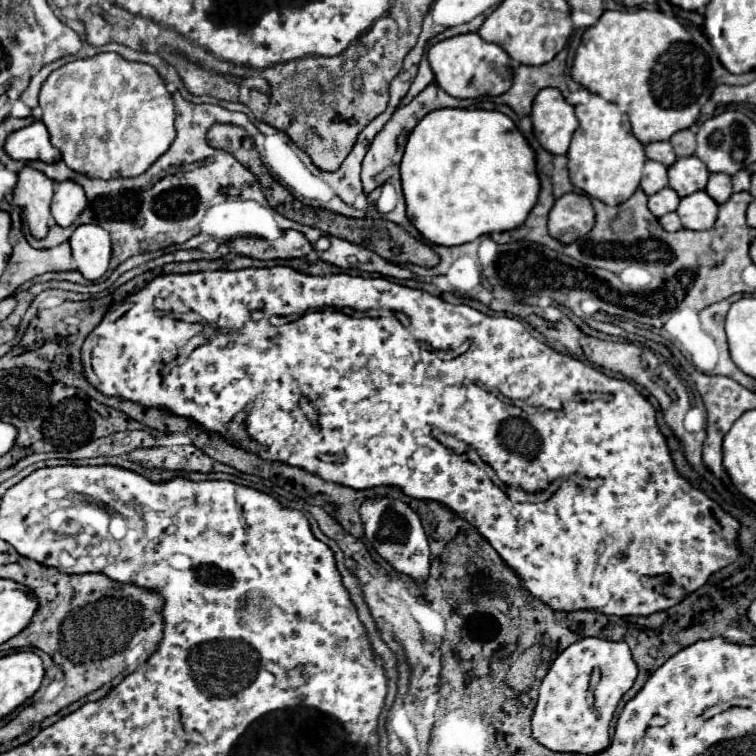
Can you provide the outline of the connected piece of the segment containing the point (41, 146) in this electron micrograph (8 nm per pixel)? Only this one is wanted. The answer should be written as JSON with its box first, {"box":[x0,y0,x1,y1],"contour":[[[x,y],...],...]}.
{"box":[5,122,61,162],"contour":[[[33,122],[7,138],[5,150],[15,160],[43,160],[43,162],[59,162],[61,152],[51,144],[47,126],[43,122]]]}

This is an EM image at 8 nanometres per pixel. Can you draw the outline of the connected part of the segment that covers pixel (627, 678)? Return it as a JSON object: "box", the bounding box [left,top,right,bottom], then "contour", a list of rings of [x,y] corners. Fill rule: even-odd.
{"box":[531,638,637,754],"contour":[[[585,638],[575,642],[555,658],[555,662],[551,664],[547,676],[539,686],[539,700],[531,720],[533,738],[541,742],[545,748],[557,750],[557,752],[597,754],[605,750],[609,746],[609,728],[615,708],[621,696],[631,688],[635,678],[637,678],[637,666],[631,658],[629,646],[611,644],[609,640],[603,640],[603,638]]]}

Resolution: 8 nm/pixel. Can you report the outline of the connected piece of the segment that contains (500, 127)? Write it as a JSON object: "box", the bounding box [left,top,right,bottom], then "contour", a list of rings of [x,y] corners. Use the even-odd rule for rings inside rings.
{"box":[401,108,541,246],"contour":[[[441,108],[429,112],[407,140],[401,160],[401,180],[407,200],[407,218],[429,242],[441,246],[459,246],[483,234],[519,228],[535,206],[541,190],[535,150],[513,120],[497,110]]]}

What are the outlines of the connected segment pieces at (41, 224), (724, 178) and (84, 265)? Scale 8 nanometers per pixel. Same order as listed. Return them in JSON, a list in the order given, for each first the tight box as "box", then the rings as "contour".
[{"box":[13,166,53,238],"contour":[[[25,166],[19,172],[17,186],[13,190],[13,202],[23,210],[23,216],[29,222],[29,230],[35,238],[45,238],[51,220],[51,198],[53,198],[53,180],[43,176],[43,172]]]},{"box":[705,174,733,204],"contour":[[[711,174],[705,192],[707,192],[717,204],[727,202],[729,196],[733,194],[733,188],[731,188],[731,176],[727,176],[727,174]]]},{"box":[69,224,111,280],"contour":[[[81,224],[69,238],[77,270],[87,280],[97,280],[109,268],[111,238],[97,224]]]}]

